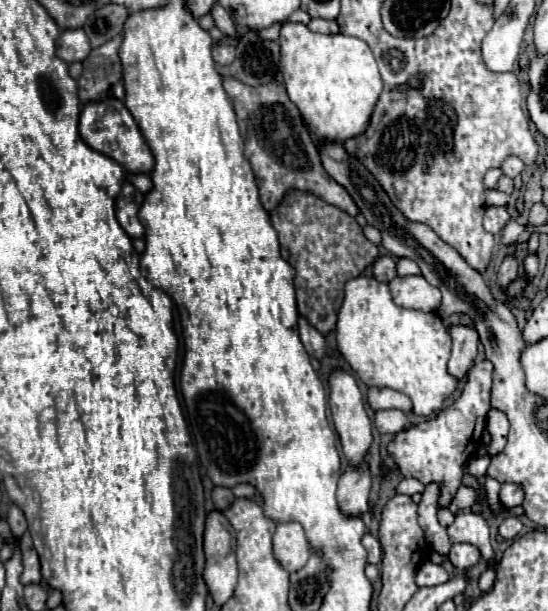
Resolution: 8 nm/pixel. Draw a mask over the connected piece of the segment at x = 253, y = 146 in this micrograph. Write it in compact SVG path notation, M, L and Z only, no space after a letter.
M224 77L224 89L230 95L240 133L246 139L244 153L252 165L252 171L256 175L256 183L260 189L260 201L266 211L272 211L284 197L284 193L294 187L302 191L312 191L314 195L326 199L328 203L340 207L342 211L350 215L358 215L360 209L354 205L354 199L342 185L338 185L324 169L318 157L318 147L314 139L310 137L308 129L304 127L302 115L296 109L296 105L288 99L286 89L278 85L276 81L260 87L248 87L232 77Z

